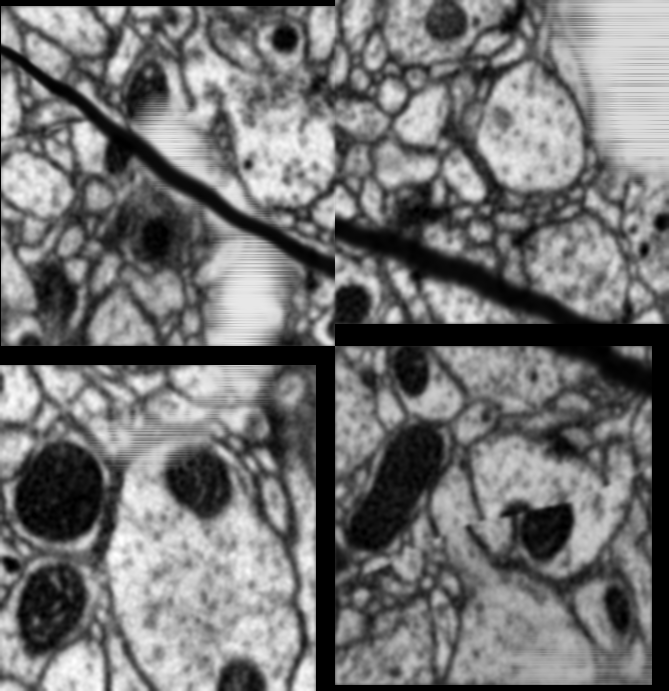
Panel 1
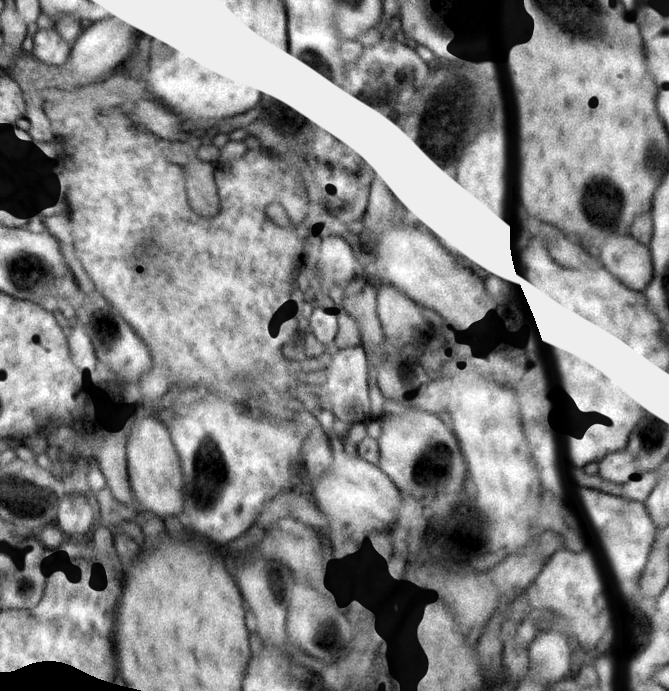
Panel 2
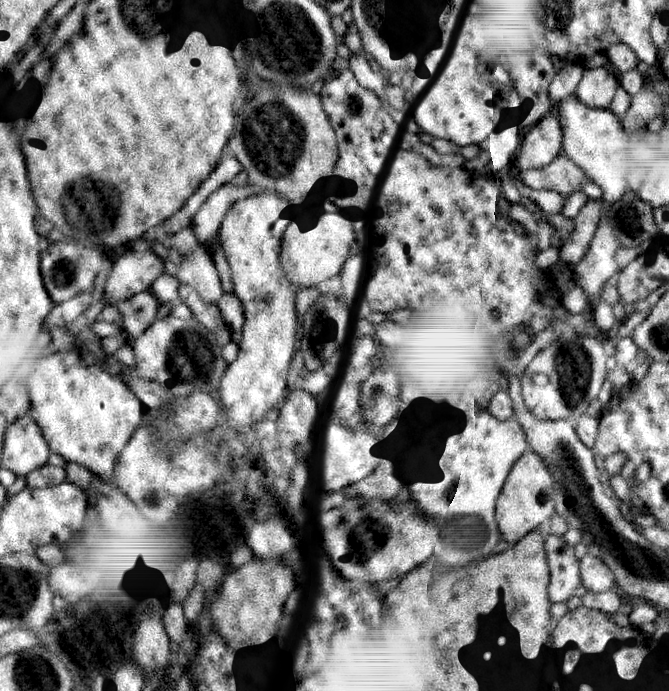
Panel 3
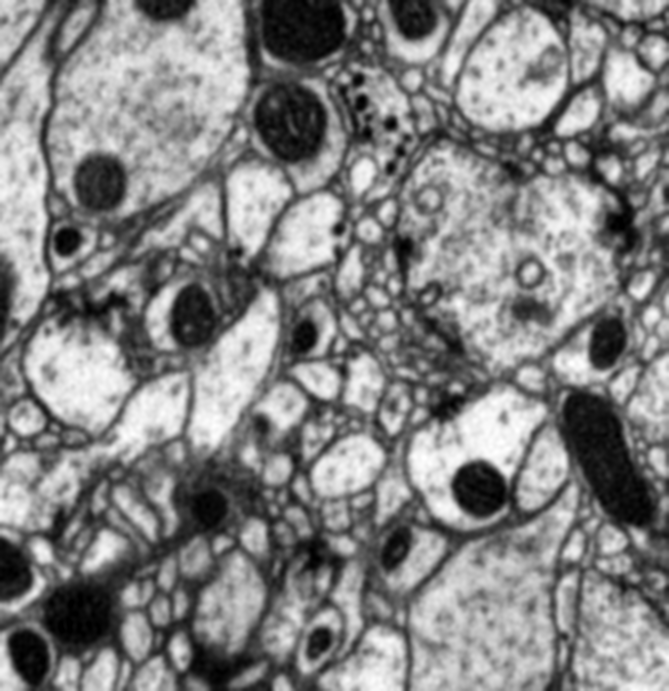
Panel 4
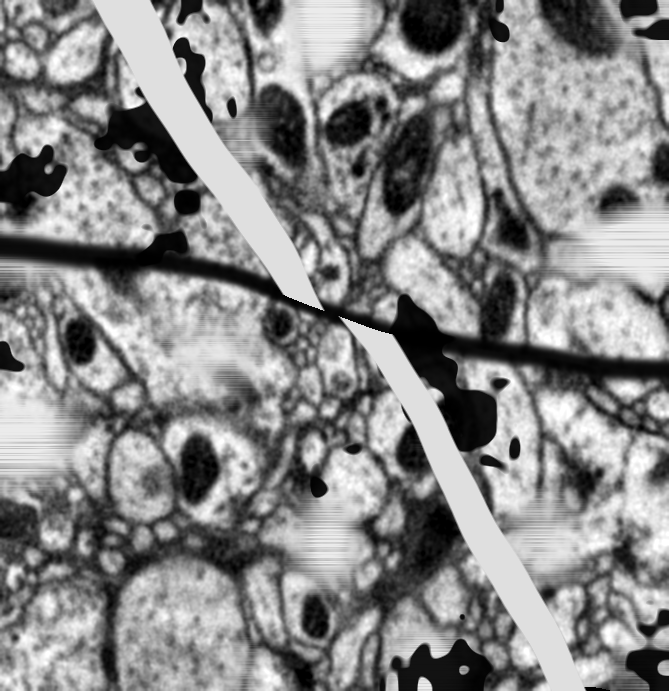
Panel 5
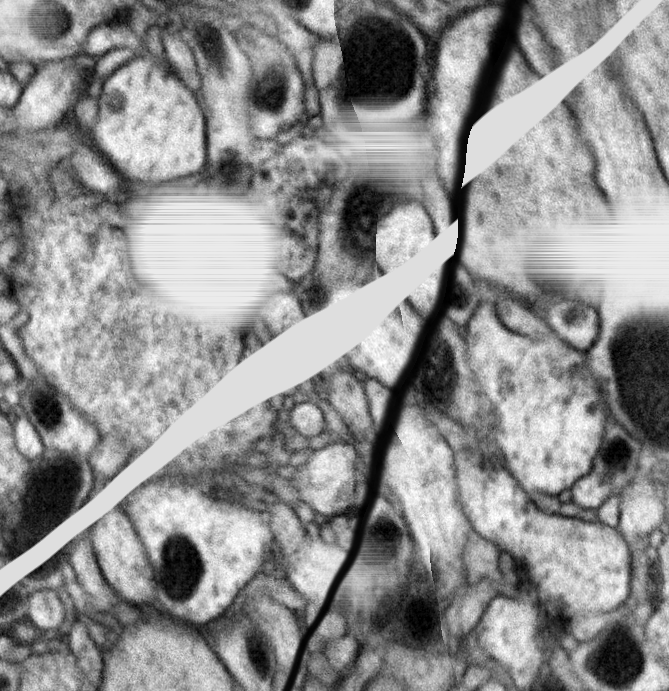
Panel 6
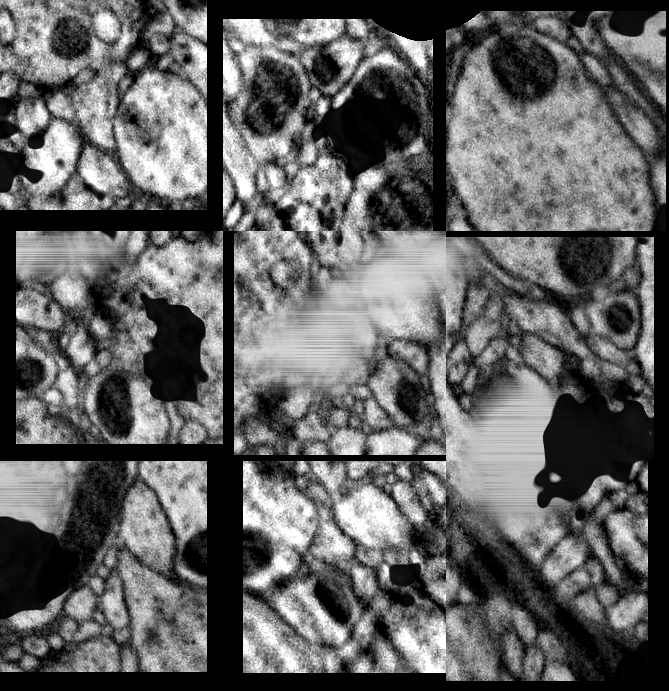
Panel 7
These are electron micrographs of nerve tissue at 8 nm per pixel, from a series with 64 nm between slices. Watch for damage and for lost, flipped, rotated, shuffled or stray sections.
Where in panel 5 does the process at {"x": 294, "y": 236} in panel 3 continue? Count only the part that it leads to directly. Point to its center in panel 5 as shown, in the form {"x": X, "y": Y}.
{"x": 412, "y": 267}

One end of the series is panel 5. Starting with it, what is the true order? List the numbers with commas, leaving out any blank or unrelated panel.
5, 2, 6, 1, 4, 7, 3

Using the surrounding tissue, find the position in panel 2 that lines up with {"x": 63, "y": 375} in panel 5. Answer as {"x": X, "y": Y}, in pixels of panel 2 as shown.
{"x": 93, "y": 363}

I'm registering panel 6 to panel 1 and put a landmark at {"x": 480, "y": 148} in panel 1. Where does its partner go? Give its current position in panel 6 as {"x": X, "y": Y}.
{"x": 98, "y": 141}

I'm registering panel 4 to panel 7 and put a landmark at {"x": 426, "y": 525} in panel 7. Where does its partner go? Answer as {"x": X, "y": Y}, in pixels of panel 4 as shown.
{"x": 303, "y": 467}

